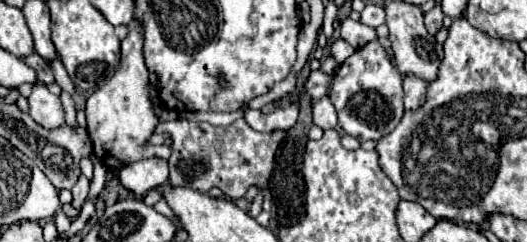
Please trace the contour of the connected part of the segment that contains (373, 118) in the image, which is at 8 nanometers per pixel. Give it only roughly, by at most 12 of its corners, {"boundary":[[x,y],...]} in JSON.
{"boundary":[[379,43],[333,75],[339,133],[379,141],[403,117],[401,73]]}

